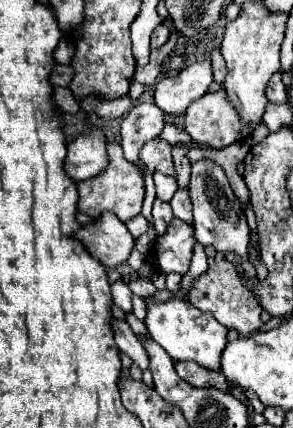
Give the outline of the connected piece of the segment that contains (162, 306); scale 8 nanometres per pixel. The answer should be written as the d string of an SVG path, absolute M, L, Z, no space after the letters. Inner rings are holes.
M171 298L167 302L147 300L147 318L145 326L149 330L149 336L173 358L173 360L193 360L205 368L219 370L221 352L227 344L227 328L221 326L211 314L205 314L189 300Z

